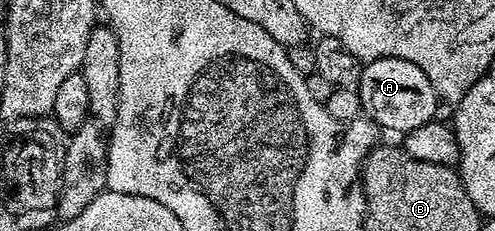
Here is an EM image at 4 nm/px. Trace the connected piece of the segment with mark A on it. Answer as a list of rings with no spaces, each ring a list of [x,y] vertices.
[[[383,57],[367,62],[360,70],[360,108],[369,121],[376,122],[381,130],[389,129],[392,133],[403,135],[422,127],[422,123],[437,116],[438,98],[430,79],[422,72],[422,67],[406,59]]]

